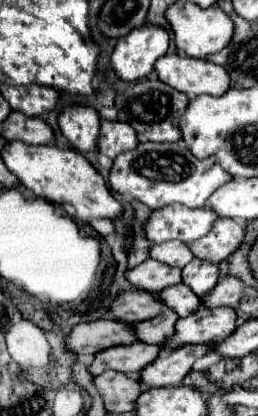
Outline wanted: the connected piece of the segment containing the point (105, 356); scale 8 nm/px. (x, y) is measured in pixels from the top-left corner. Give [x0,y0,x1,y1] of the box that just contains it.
[87,342,161,376]

